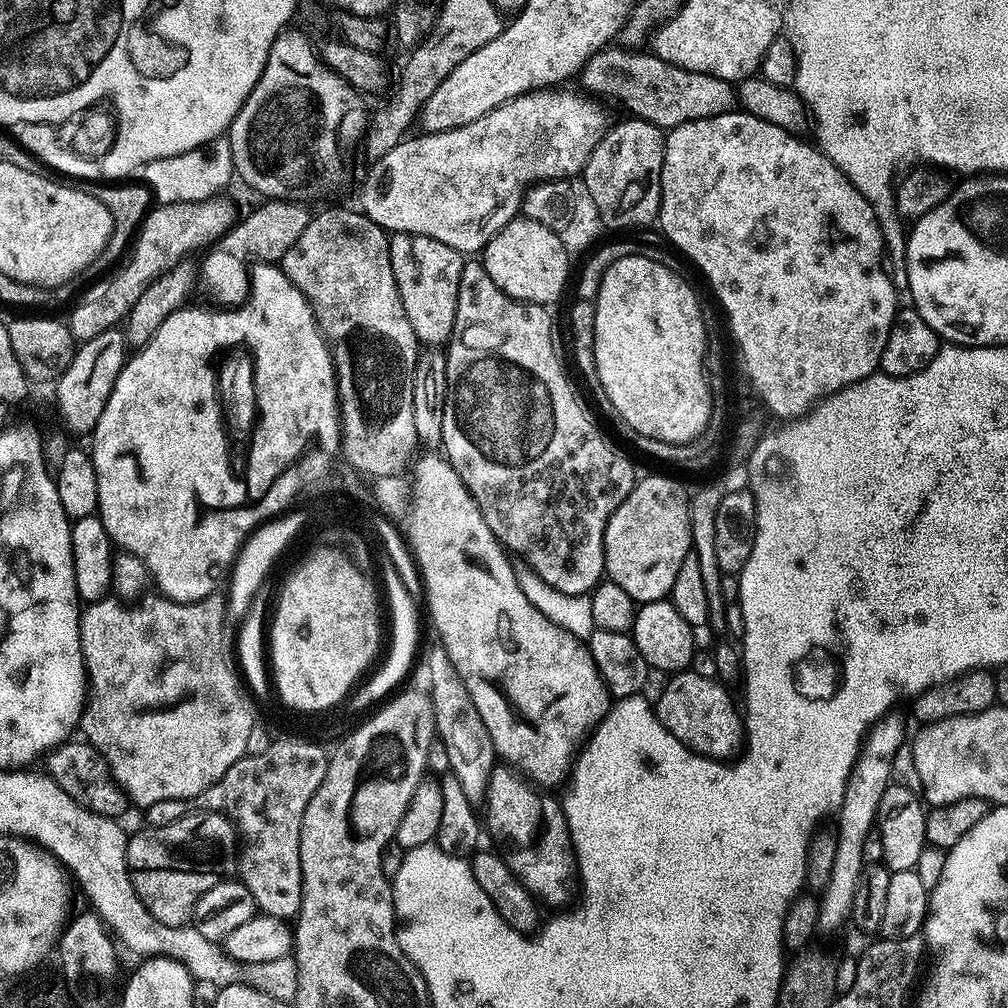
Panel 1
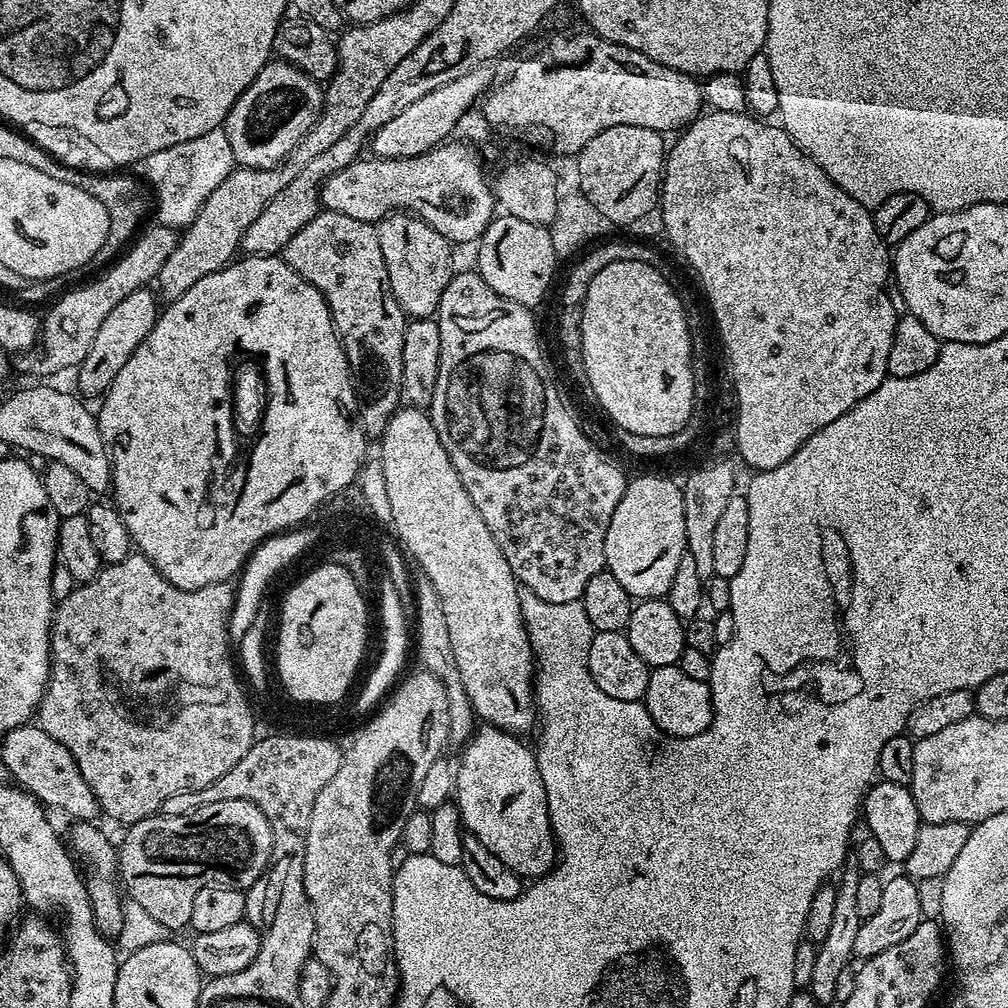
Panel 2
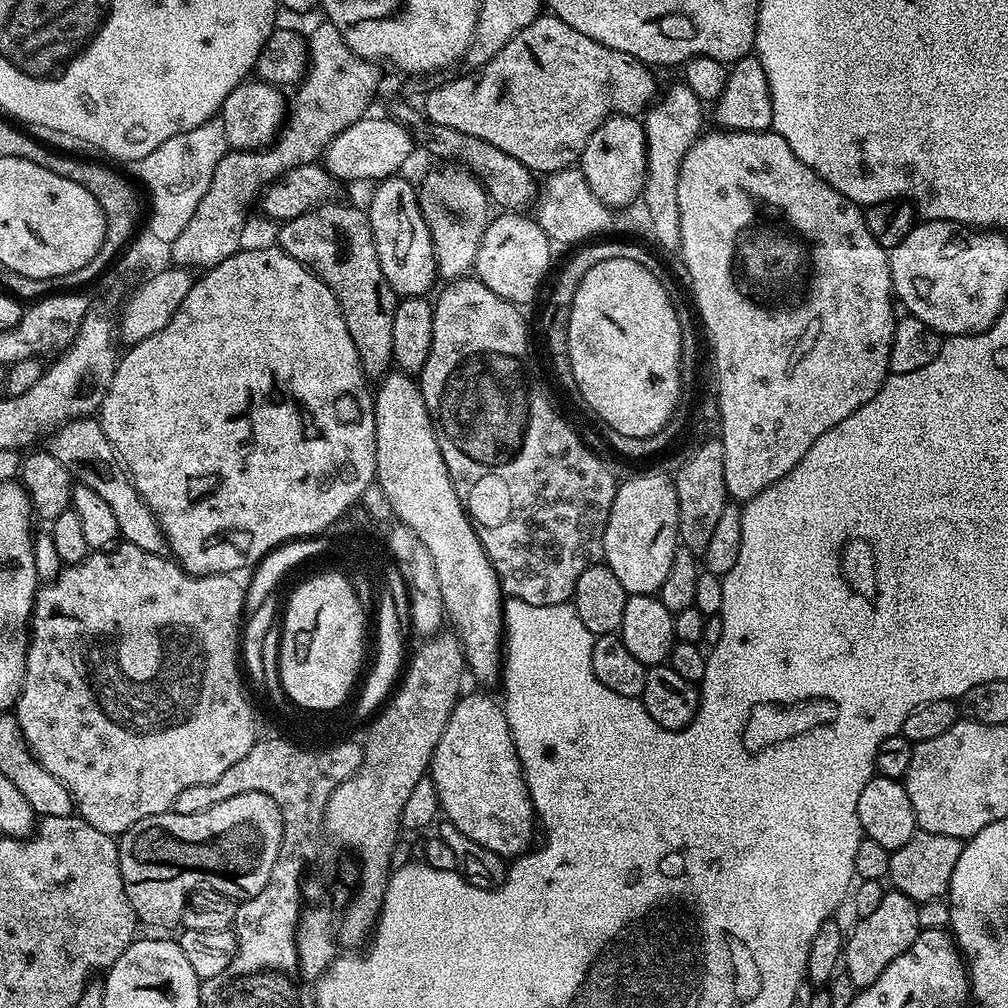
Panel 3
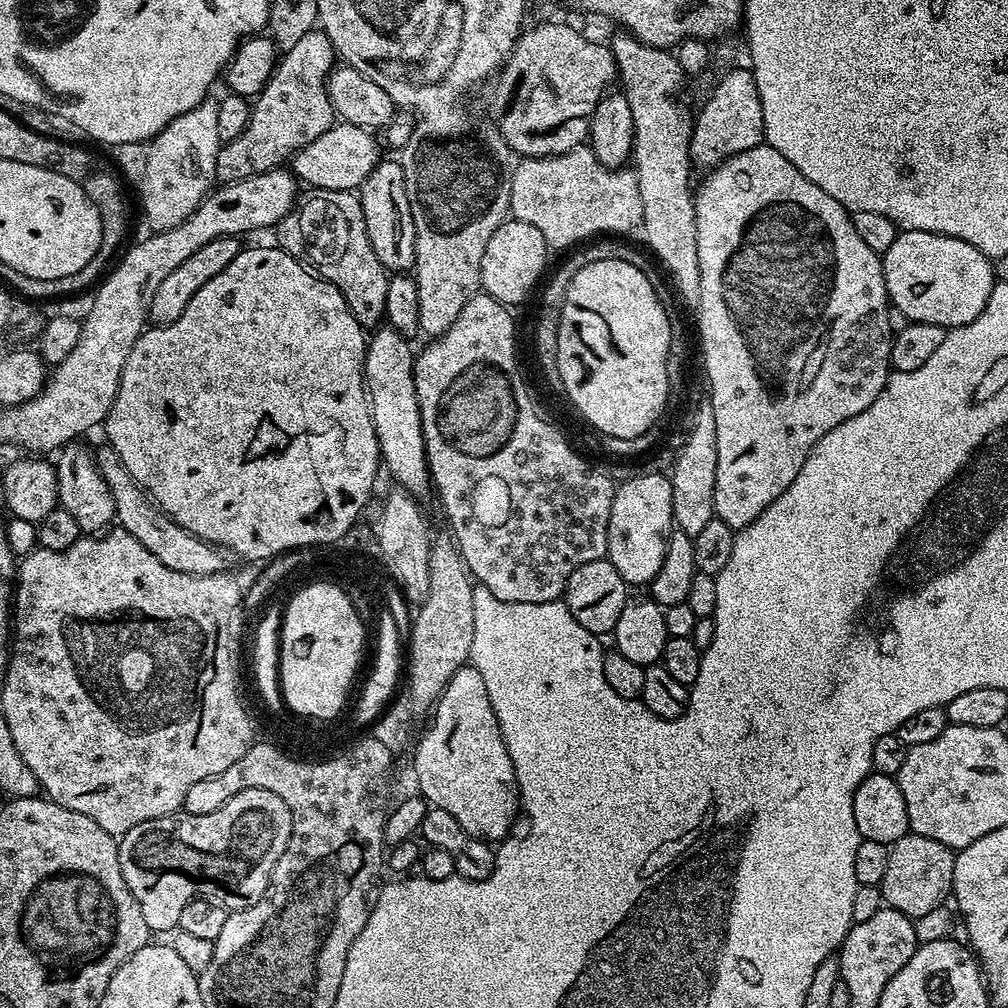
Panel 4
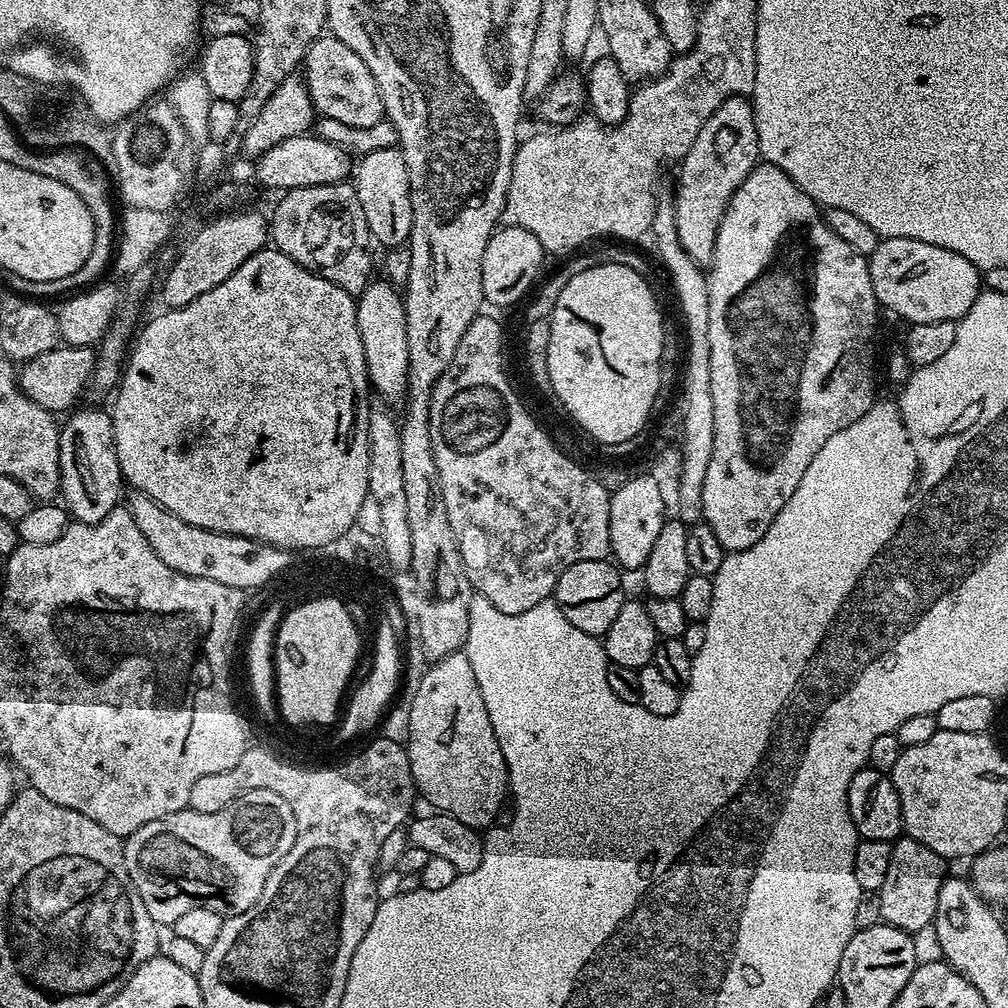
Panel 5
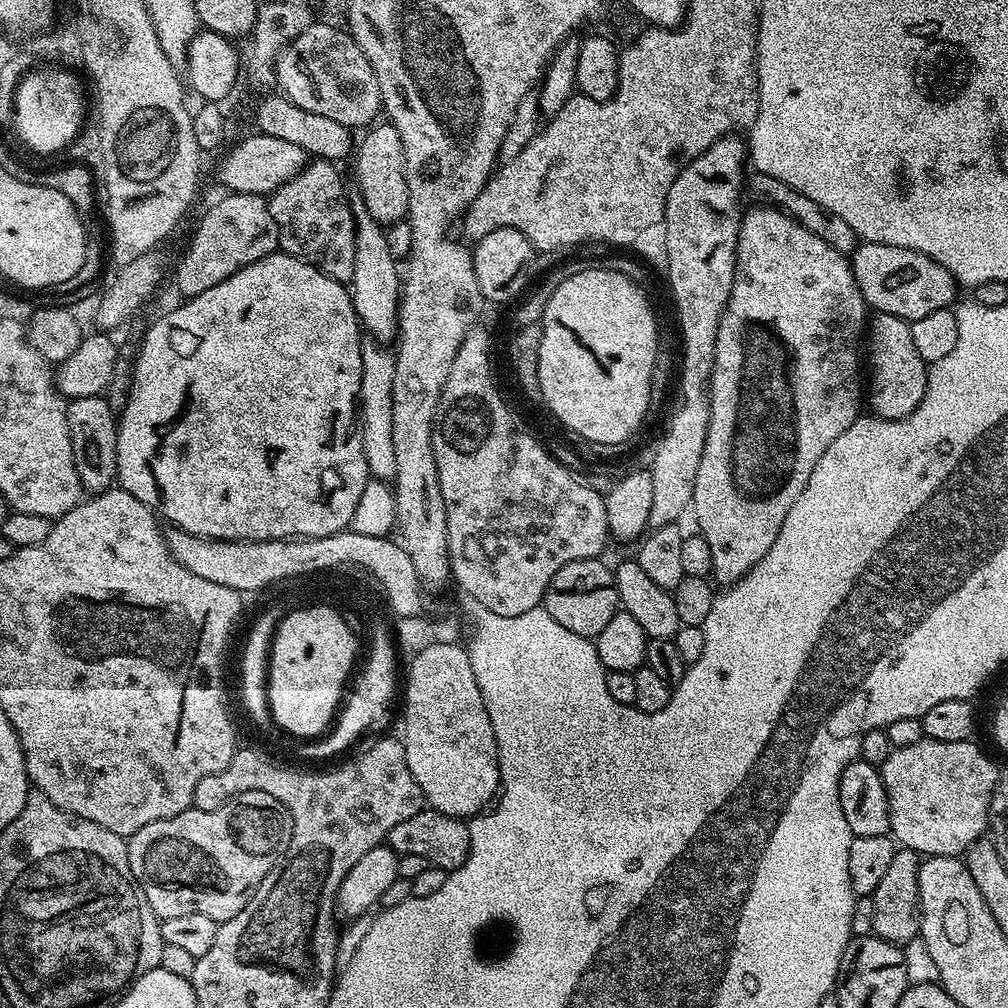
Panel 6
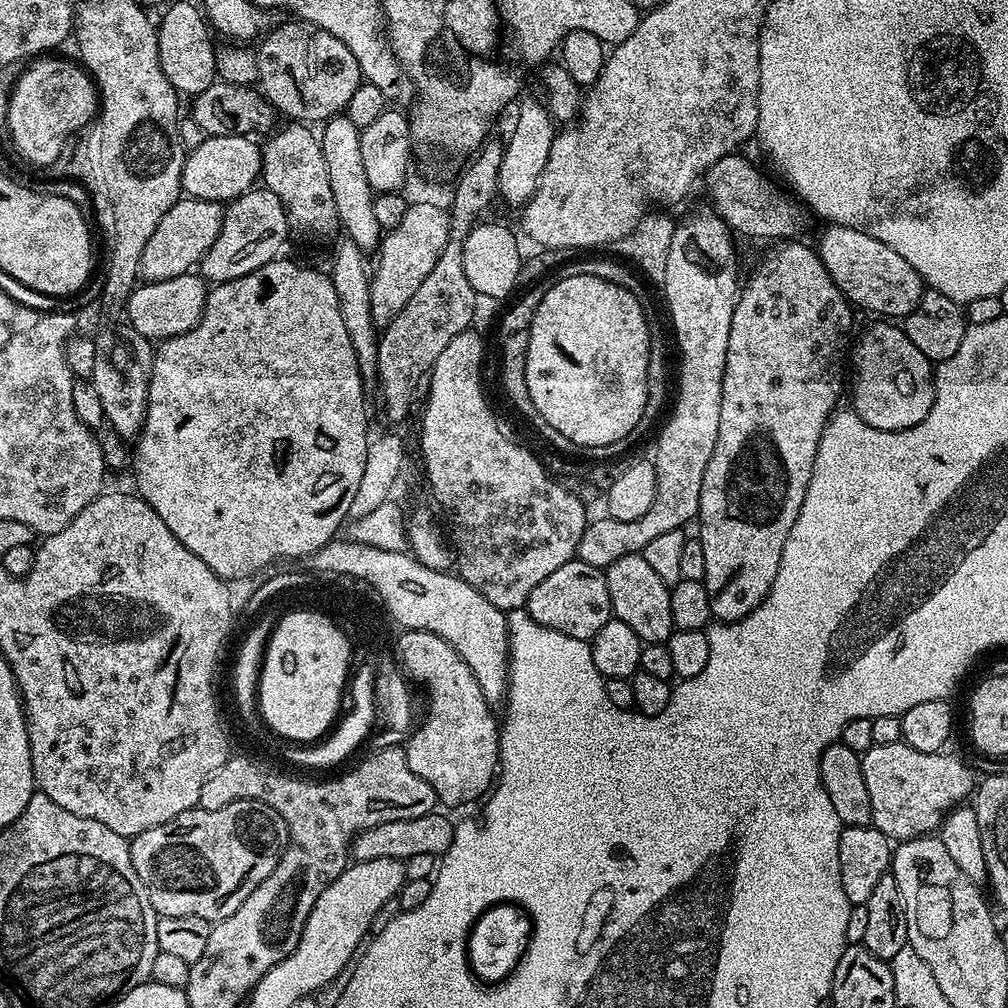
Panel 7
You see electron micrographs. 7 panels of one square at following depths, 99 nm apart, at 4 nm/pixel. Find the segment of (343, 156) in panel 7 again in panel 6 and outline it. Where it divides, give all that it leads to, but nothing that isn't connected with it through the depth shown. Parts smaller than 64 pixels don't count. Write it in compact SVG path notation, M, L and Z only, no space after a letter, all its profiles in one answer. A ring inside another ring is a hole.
M363 200L351 201L352 217L356 220L356 241L354 242L354 274L350 281L352 308L360 327L371 339L391 345L400 330L400 294L402 272L396 269L398 260L391 256L386 246L385 229L366 210Z

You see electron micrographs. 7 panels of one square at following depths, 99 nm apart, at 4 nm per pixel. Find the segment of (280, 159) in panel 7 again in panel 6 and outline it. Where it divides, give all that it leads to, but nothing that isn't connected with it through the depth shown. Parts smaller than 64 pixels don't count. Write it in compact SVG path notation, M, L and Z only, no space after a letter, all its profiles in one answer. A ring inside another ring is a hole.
M319 158L313 159L311 162L304 165L304 170L299 172L294 178L290 178L290 182L286 182L279 190L271 193L267 197L268 209L274 218L274 226L278 226L278 238L280 243L278 245L279 251L283 252L285 256L293 256L302 262L306 262L310 266L314 266L319 271L325 272L330 278L341 282L351 281L354 274L354 242L356 241L356 220L352 217L352 208L350 205L350 196L344 193L344 180L340 177L340 172L335 163L331 160L321 160Z

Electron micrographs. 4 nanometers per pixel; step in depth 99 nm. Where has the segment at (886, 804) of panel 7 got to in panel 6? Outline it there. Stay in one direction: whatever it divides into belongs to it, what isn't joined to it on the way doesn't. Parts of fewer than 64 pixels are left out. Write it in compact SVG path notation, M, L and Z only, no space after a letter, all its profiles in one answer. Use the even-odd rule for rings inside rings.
M925 738L914 742L914 746L893 748L879 769L888 799L890 835L899 847L908 848L924 858L959 857L967 852L975 840L981 839L988 832L988 807L996 793L996 785L1002 779L1002 773L976 742L938 742Z

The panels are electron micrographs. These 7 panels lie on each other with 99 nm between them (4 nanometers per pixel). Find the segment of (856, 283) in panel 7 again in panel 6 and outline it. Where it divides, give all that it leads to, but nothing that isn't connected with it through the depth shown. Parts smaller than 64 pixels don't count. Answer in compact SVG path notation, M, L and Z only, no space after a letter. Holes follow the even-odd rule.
M860 242L850 254L850 263L854 282L858 282L858 290L865 305L873 313L894 314L911 322L918 318L926 318L926 314L934 314L934 310L949 307L958 291L957 282L950 270L946 270L946 266L914 250Z

